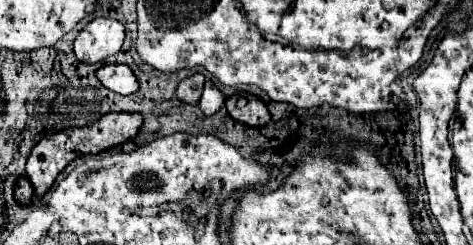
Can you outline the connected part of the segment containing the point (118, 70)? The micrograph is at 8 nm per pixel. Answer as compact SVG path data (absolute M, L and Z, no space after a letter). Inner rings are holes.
M104 64L96 70L96 78L116 94L134 94L138 90L138 80L126 64Z

